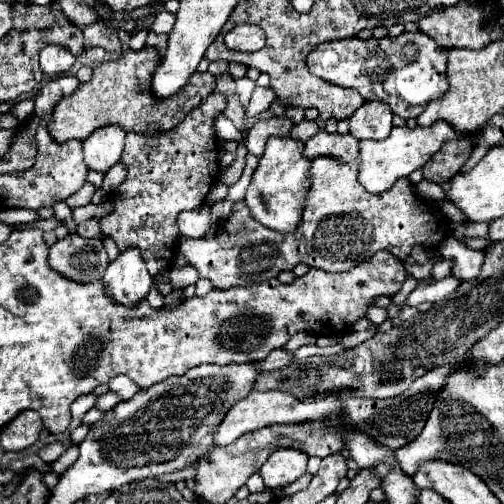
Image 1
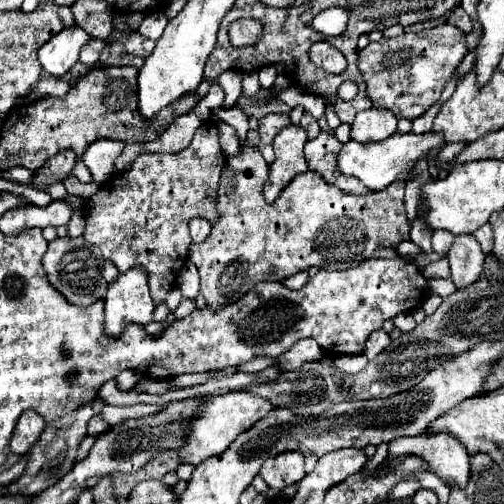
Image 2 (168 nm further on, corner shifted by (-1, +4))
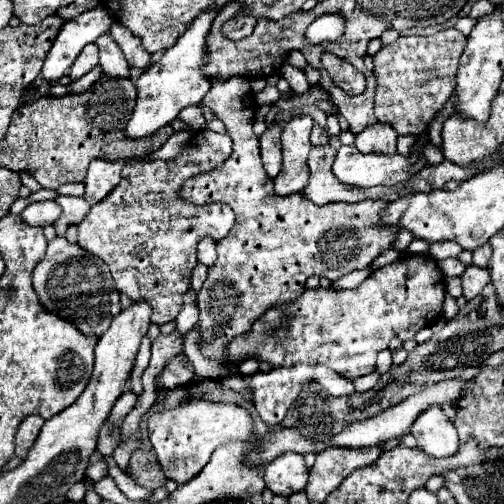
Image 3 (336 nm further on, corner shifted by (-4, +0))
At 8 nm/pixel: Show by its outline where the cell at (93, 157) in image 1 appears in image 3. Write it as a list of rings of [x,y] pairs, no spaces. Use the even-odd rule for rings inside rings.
[[[102,158],[90,162],[84,180],[86,182],[84,198],[88,200],[88,204],[96,204],[104,196],[108,196],[108,192],[120,182],[120,172],[124,164],[126,164],[124,160],[102,160]]]

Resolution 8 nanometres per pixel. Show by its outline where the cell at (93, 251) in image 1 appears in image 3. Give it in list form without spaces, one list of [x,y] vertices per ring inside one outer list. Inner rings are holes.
[[[60,236],[48,242],[48,252],[44,260],[34,268],[34,286],[44,308],[70,320],[84,334],[100,336],[108,328],[112,316],[122,310],[118,290],[108,272],[108,264]]]

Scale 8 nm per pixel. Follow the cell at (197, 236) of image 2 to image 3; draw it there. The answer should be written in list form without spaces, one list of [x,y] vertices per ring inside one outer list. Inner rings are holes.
[[[206,236],[198,242],[198,262],[212,266],[214,260],[216,260],[216,240]]]

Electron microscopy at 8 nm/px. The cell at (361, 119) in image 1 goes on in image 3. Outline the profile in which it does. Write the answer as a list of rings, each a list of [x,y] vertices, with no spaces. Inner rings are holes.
[[[378,122],[378,124],[366,126],[360,134],[356,134],[354,146],[364,154],[370,154],[370,152],[392,154],[396,152],[396,138],[398,134],[390,124]]]

